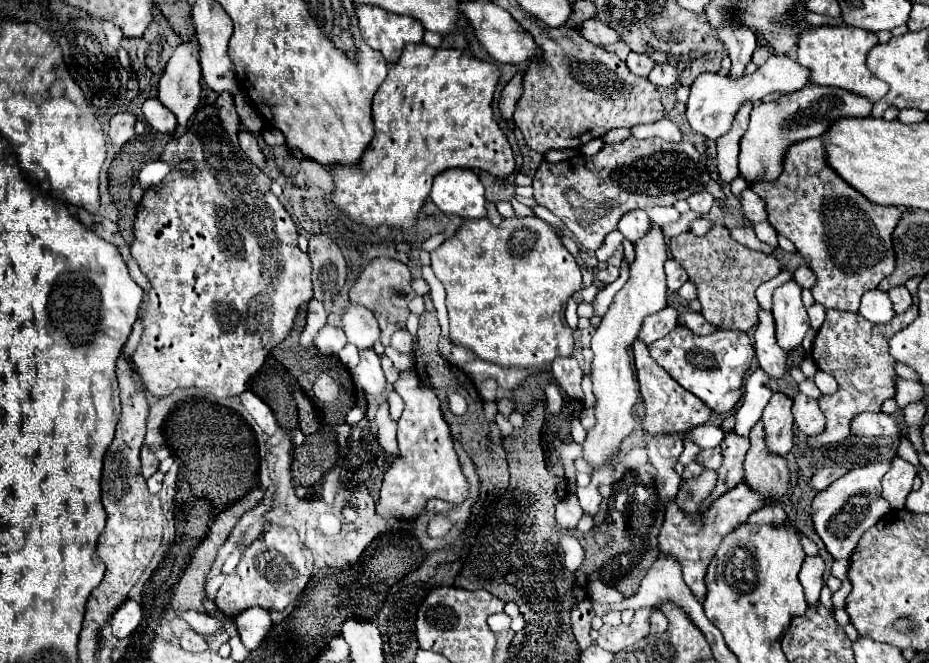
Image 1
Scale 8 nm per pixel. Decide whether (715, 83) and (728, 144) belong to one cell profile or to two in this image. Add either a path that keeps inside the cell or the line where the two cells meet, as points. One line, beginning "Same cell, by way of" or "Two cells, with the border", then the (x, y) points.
Two cells, with the border (713, 143), (718, 141), (720, 136), (726, 134), (731, 128), (734, 116), (740, 109), (740, 106), (745, 101), (752, 103)

